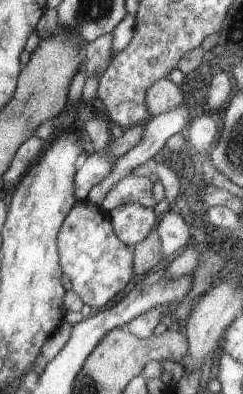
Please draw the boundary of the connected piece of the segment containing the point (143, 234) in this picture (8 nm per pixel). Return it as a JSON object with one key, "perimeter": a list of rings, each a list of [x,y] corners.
{"perimeter":[[[128,203],[106,212],[118,238],[132,248],[143,241],[155,229],[160,218],[152,207]]]}

